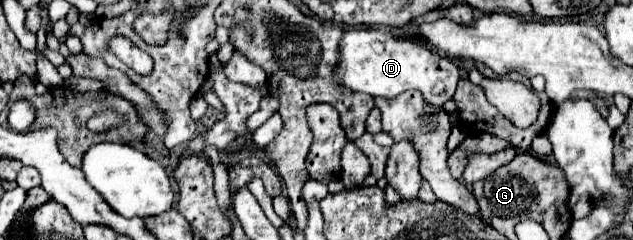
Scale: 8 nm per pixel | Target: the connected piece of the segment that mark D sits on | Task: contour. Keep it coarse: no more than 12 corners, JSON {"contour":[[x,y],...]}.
{"contour":[[383,29],[343,35],[335,81],[443,107],[459,67]]}

